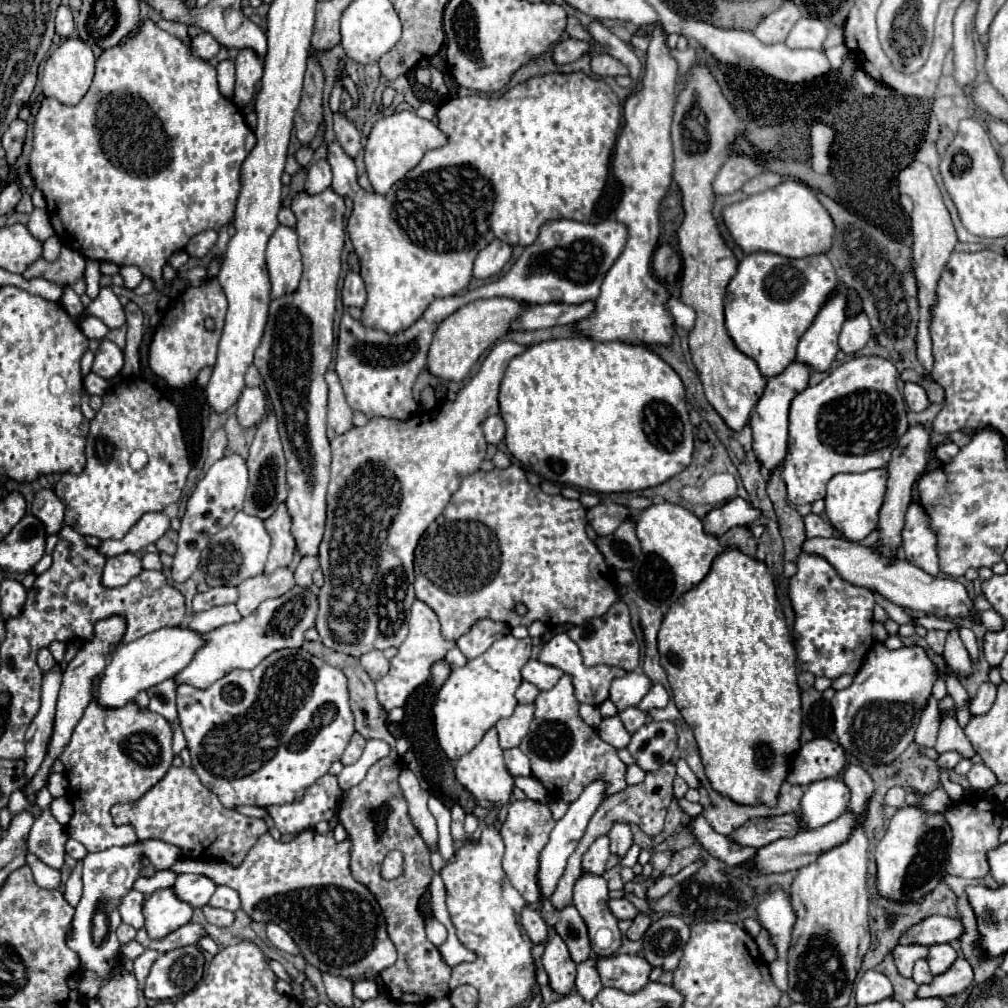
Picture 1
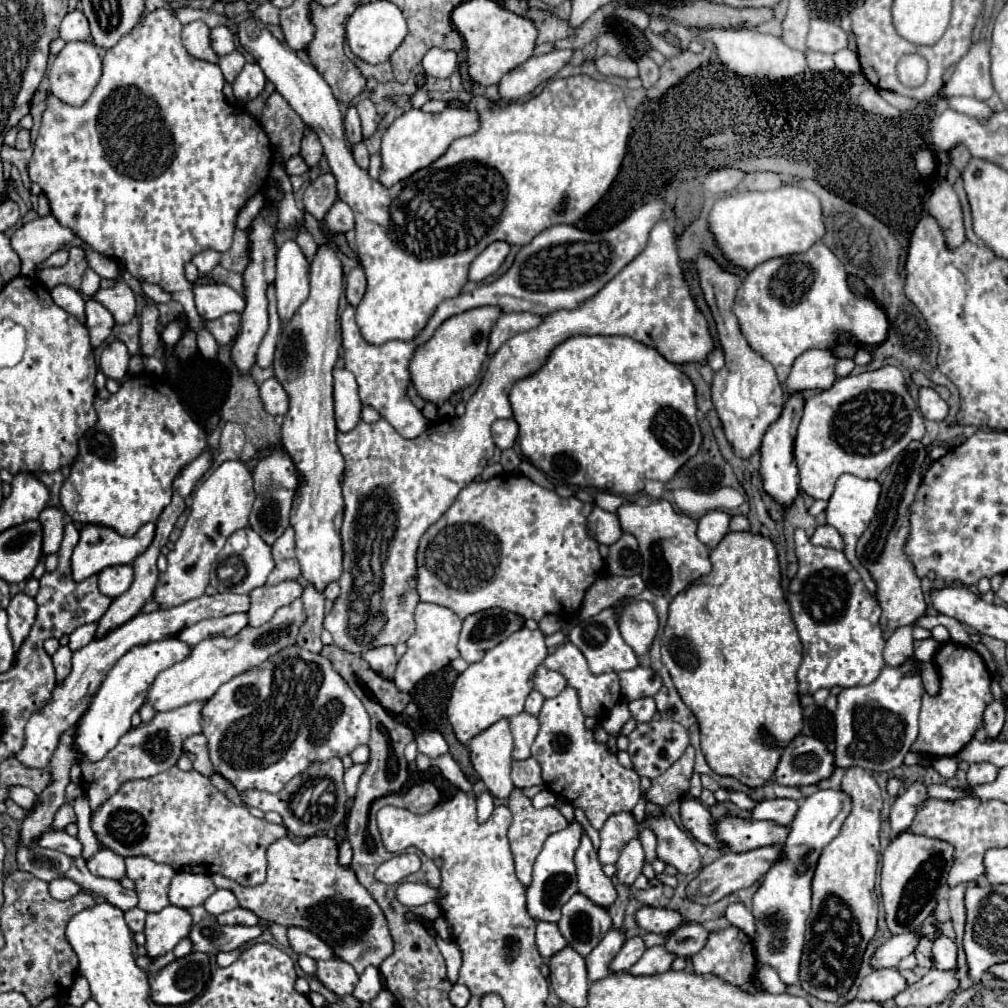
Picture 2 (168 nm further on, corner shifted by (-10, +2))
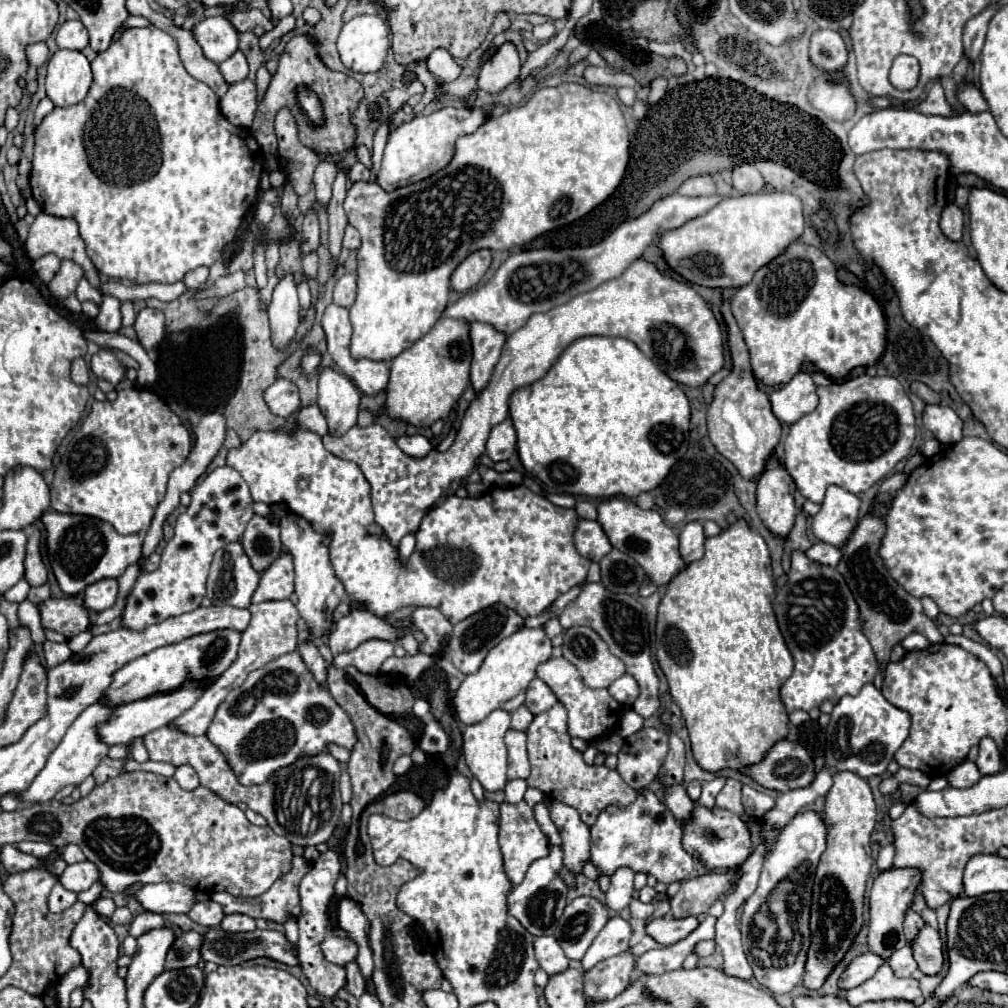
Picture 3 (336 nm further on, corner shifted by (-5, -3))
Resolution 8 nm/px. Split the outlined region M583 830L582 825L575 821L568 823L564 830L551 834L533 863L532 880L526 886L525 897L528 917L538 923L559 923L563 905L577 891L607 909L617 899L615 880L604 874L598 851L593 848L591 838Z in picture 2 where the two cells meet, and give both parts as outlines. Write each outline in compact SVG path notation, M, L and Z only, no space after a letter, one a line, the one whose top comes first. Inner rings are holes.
M579 822L568 823L567 828L551 834L544 842L532 868L532 880L526 886L526 908L528 917L539 922L559 923L562 907L578 891L578 878L574 863L583 827Z
M585 832L581 835L574 863L580 894L587 896L599 906L607 909L611 907L611 904L617 899L615 880L604 874L598 860L598 851L593 848L591 838Z

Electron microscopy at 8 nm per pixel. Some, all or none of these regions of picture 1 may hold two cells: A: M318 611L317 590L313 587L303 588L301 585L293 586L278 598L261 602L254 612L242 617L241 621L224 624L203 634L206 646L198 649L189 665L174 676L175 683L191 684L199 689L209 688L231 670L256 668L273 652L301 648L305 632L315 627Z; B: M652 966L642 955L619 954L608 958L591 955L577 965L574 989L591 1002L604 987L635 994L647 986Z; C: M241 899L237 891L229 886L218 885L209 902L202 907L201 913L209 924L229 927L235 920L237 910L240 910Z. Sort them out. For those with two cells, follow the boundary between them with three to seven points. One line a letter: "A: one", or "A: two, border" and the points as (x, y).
A: one
B: two, border (598, 958), (594, 962), (594, 968), (603, 987)
C: two, border (208, 903), (221, 908), (233, 912)

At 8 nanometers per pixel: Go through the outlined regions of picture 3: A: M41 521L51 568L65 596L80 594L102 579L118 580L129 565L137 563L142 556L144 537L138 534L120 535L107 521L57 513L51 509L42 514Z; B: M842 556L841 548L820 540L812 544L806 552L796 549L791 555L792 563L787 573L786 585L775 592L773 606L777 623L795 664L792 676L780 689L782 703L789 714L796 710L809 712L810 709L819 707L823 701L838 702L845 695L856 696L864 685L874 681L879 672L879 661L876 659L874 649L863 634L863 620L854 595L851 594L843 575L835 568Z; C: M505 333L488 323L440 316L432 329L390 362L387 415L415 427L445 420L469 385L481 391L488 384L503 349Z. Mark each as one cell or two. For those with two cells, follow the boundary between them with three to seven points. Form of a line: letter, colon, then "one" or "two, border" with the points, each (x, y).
A: one
B: two, border (805, 552), (807, 558), (834, 568)
C: two, border (471, 322), (469, 324), (472, 351), (469, 369), (470, 384)

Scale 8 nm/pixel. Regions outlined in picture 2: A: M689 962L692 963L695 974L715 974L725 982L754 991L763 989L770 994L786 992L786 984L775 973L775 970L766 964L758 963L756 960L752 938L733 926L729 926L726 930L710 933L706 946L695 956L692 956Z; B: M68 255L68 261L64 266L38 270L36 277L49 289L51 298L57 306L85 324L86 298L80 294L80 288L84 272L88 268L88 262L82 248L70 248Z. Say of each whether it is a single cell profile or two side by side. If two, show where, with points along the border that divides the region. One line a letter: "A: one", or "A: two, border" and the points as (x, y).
A: two, border (757, 963), (754, 965), (754, 979), (762, 988)
B: two, border (49, 290), (57, 285), (64, 284), (79, 291)

